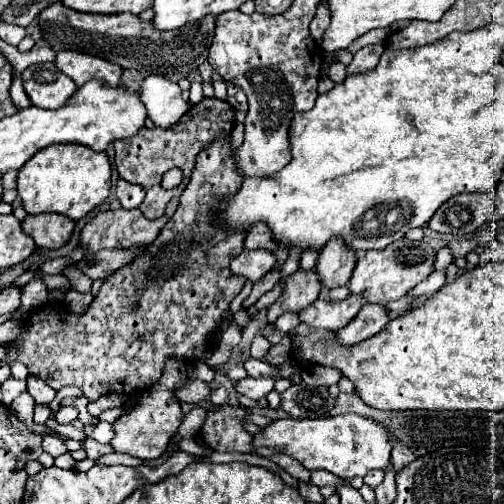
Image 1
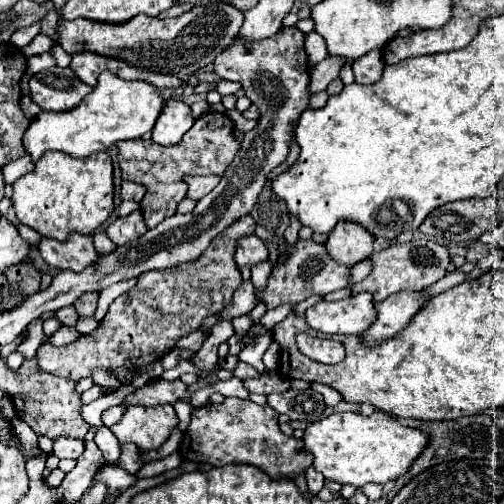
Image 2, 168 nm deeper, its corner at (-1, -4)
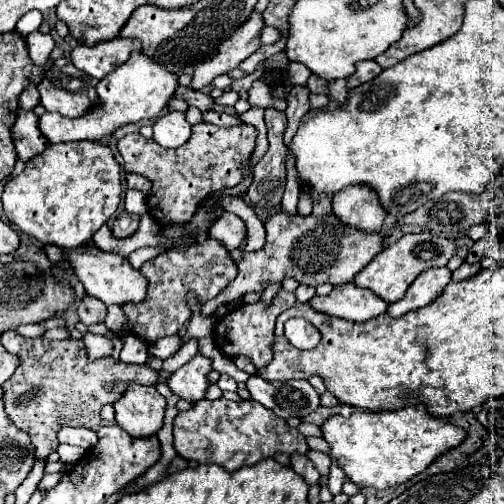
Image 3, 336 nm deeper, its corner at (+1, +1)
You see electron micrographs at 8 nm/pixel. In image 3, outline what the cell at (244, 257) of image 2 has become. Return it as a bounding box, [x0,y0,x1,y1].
[208,212,246,250]

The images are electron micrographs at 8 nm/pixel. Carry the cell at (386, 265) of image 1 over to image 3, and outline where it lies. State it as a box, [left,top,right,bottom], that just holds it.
[354,232,456,302]

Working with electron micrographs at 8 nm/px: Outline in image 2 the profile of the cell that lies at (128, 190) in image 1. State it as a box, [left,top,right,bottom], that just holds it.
[120,181,144,203]

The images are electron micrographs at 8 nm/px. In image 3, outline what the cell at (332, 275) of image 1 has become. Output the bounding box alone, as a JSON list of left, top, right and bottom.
[332,184,386,232]

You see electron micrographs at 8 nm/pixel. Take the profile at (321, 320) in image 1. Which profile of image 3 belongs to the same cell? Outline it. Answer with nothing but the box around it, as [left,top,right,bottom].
[310,282,388,322]

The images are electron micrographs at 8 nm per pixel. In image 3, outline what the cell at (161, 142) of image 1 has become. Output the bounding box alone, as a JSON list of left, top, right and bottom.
[118,122,256,224]

